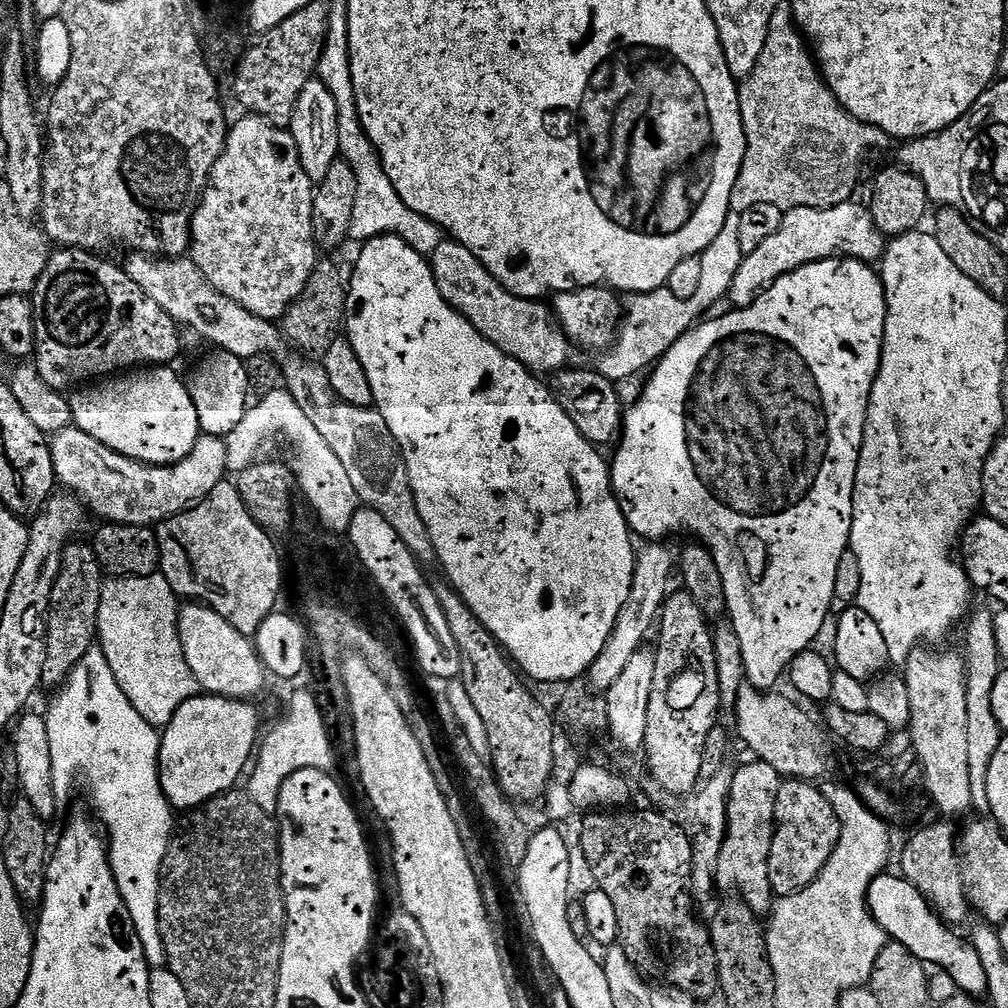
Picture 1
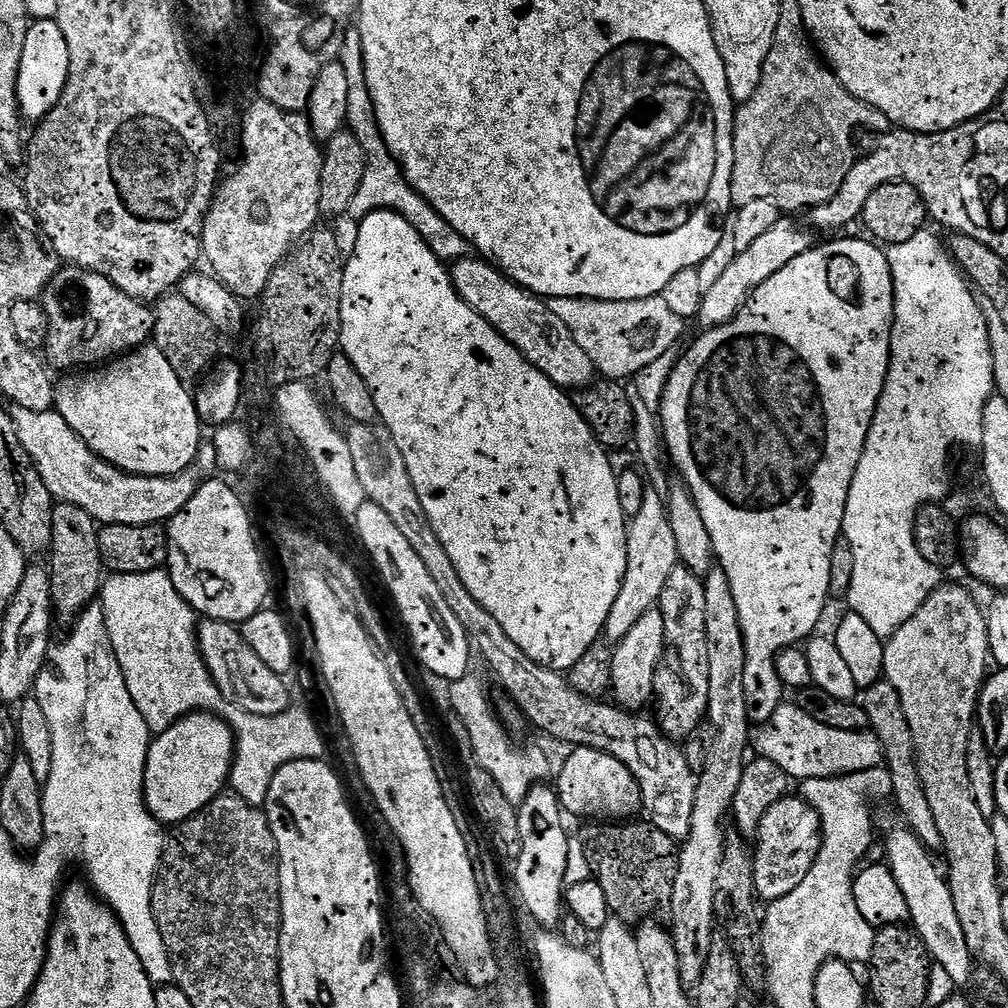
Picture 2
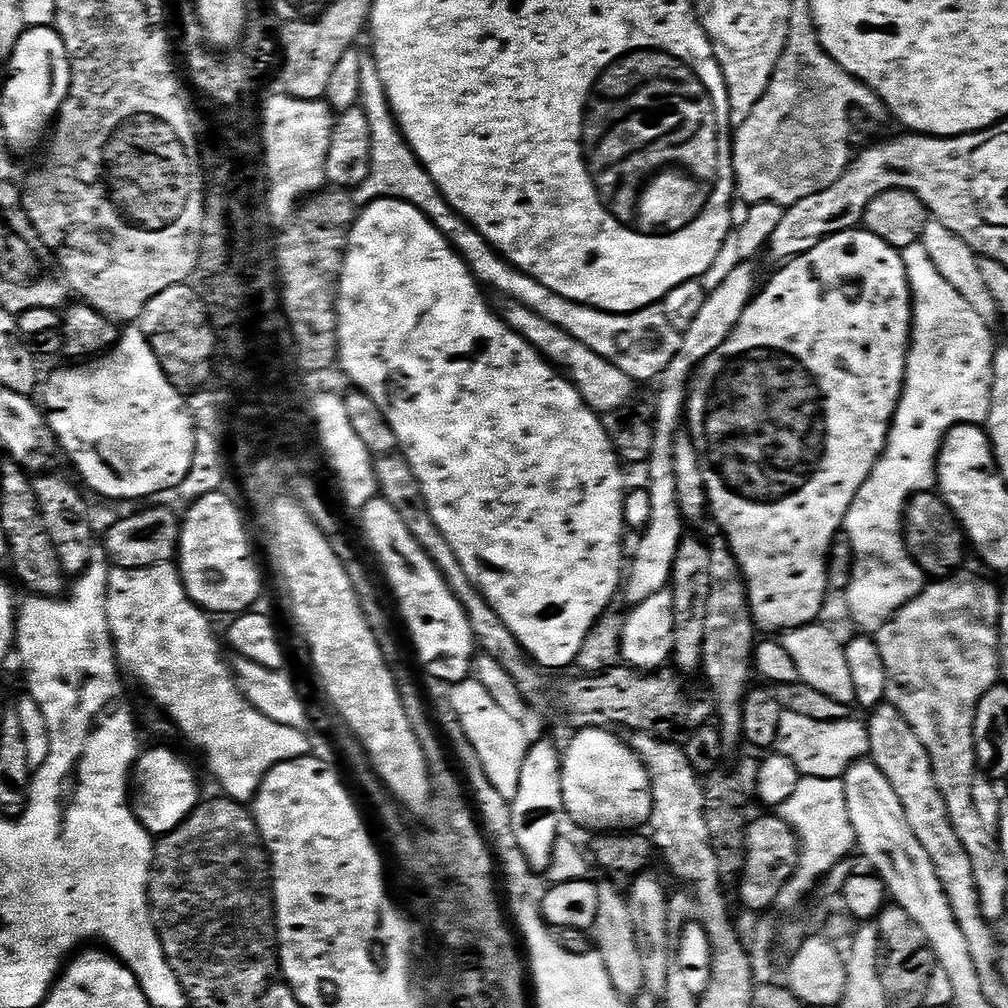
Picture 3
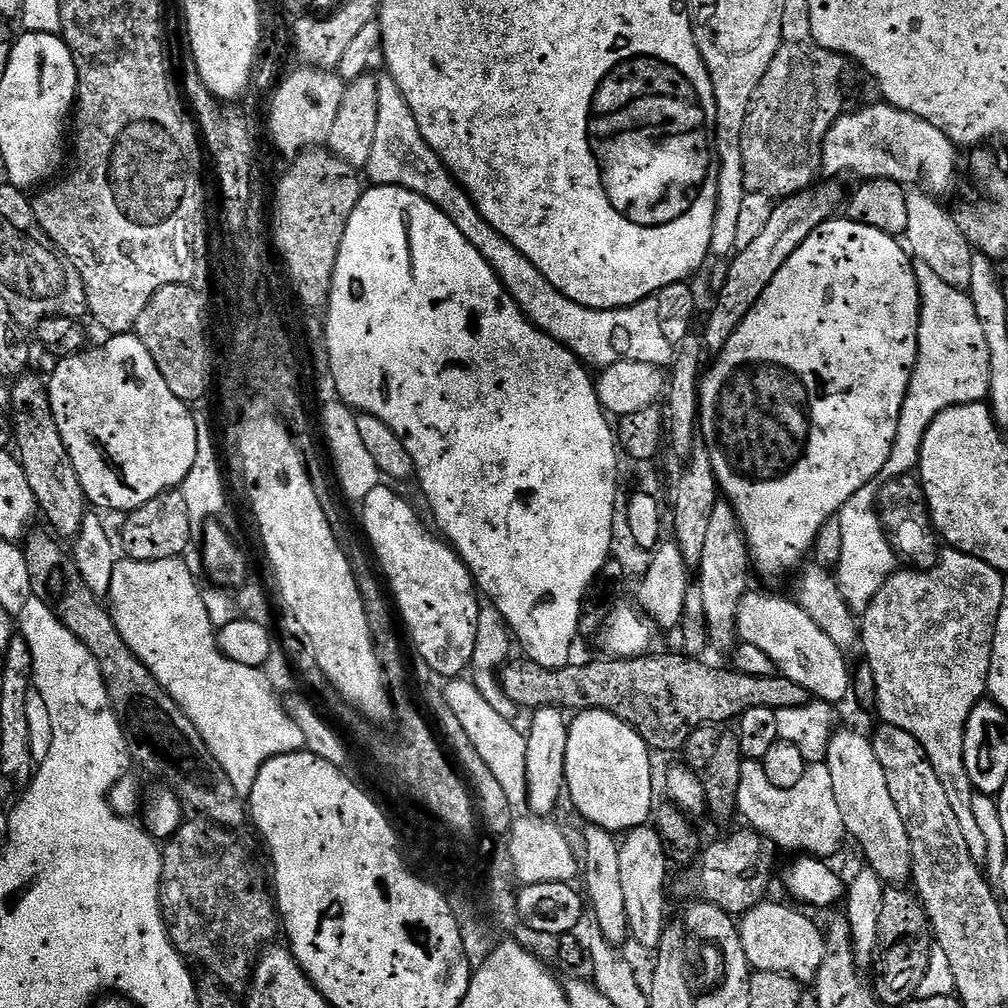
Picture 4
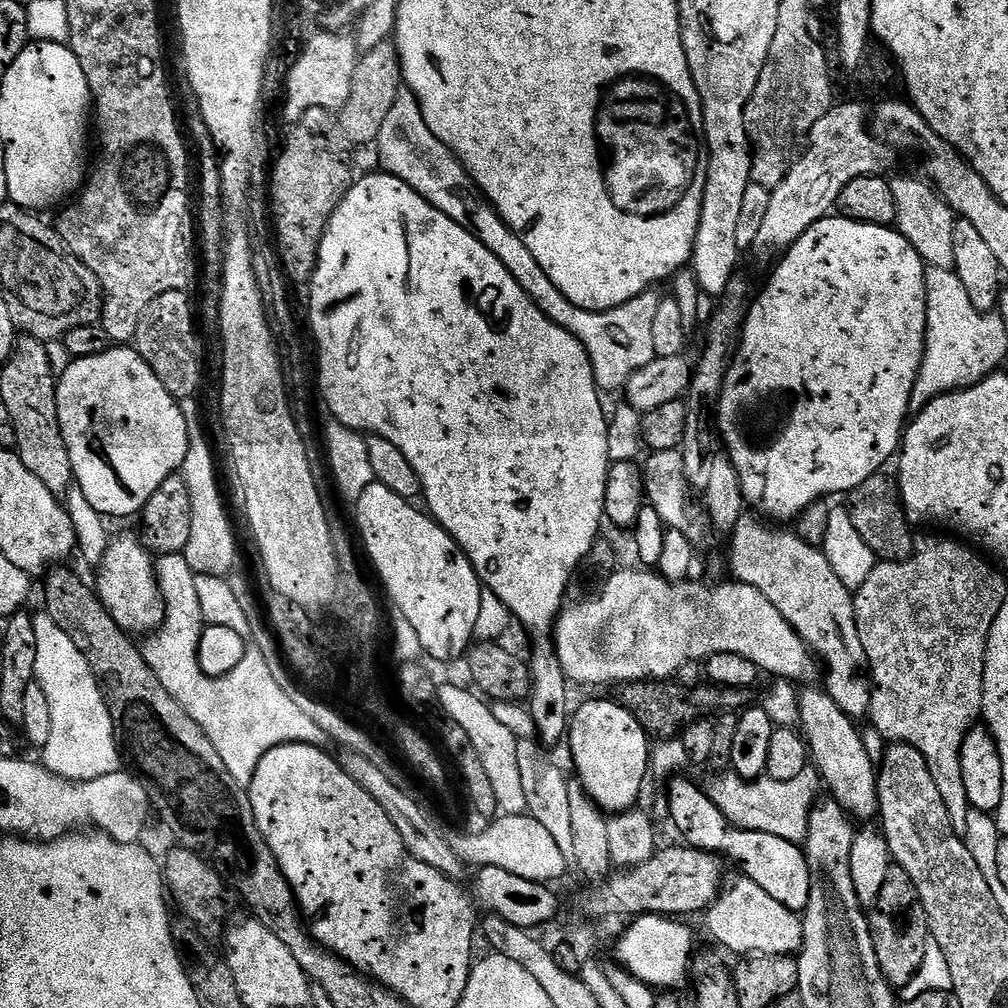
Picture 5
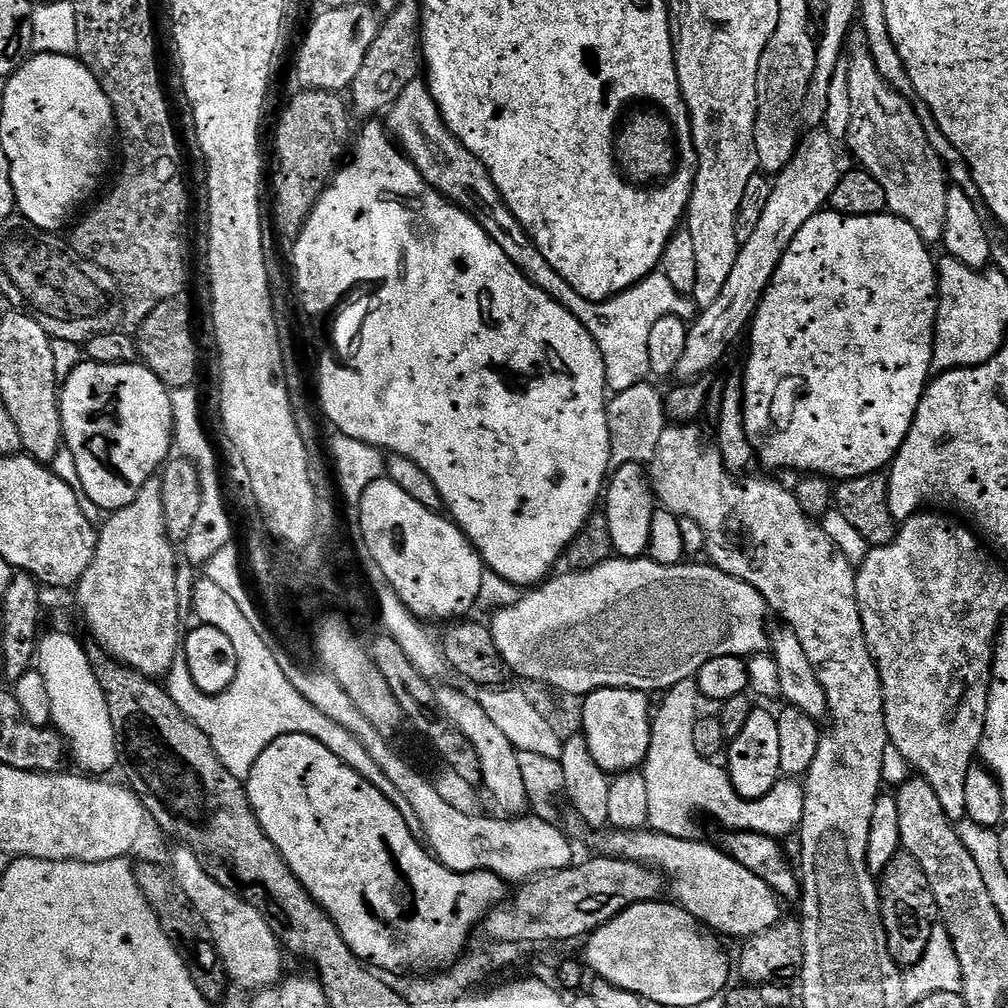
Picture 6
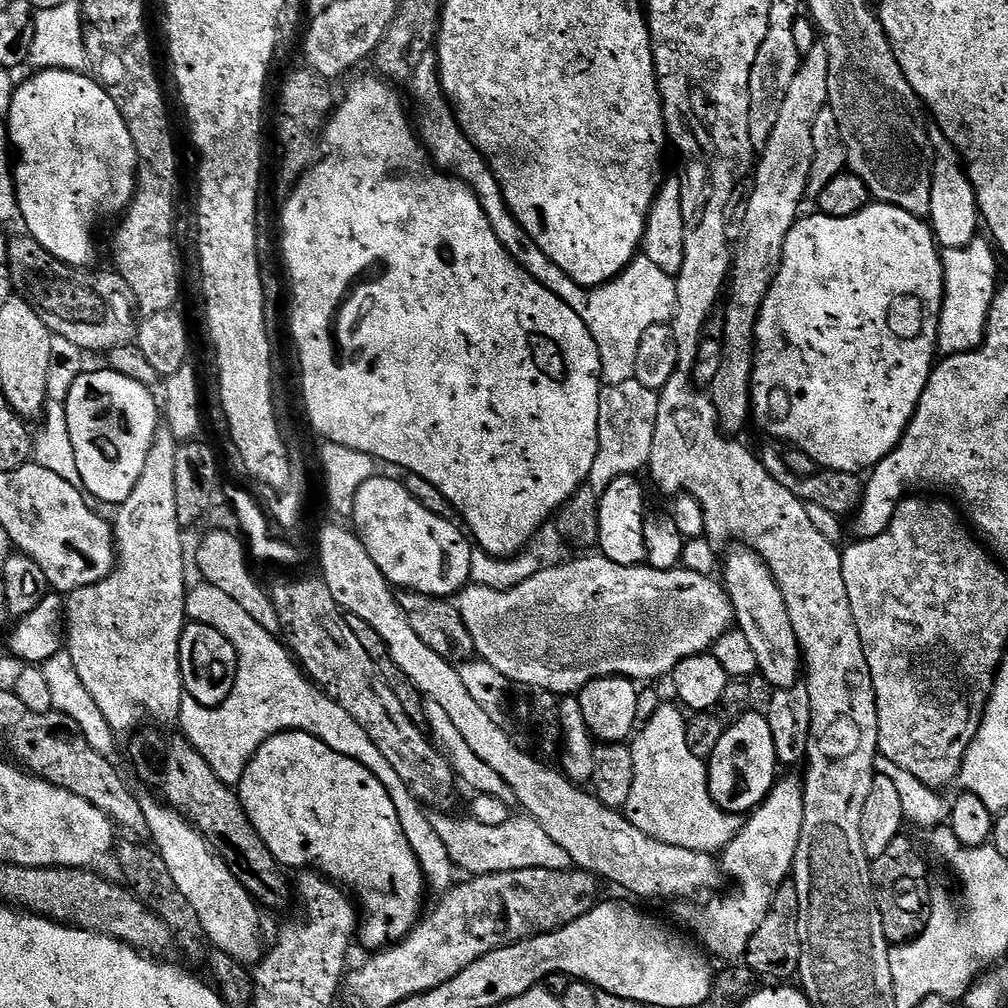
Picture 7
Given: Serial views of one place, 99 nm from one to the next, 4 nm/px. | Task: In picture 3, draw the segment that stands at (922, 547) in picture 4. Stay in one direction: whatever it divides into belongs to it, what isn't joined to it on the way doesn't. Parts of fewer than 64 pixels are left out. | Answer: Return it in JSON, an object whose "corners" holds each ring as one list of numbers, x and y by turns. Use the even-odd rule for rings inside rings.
{"corners":[[935,491,914,492,904,509,904,544,925,577,943,578,955,573,964,560,966,537,952,512,944,504,943,496]]}

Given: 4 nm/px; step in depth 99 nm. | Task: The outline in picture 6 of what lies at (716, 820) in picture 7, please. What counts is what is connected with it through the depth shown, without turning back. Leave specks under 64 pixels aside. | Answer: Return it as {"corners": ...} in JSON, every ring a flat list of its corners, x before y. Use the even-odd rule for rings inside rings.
{"corners":[[695,679,678,682,678,686,669,688,663,693,662,699,664,699,664,705,662,705,661,708,657,710,657,712,655,709,654,715,651,717,652,733,650,734,650,748,642,765,642,771,644,777,646,778,646,806,648,807,647,827,651,829,651,831,661,832,667,836,682,838,683,840,689,839,691,832,688,831,690,831,691,828,695,826,696,815,698,815,699,812,705,812,706,815,713,816,713,818,716,819,718,823,725,824,725,829,734,832,760,832,764,836,781,838,780,836,788,836,791,834,791,832,793,835,793,833,799,829,800,823,802,822,802,814,804,813,804,789,799,783,797,783,795,779,781,778,776,781,775,786,771,788,762,798,758,798,757,800,744,800,734,790,732,780,730,777,728,777,727,771,725,771,721,765,719,768,719,763,702,758,702,754,698,754,698,750,694,750,694,722,698,718,698,711,696,712,696,707,698,707,699,704,702,704,702,697,700,691,698,691,696,688]]}

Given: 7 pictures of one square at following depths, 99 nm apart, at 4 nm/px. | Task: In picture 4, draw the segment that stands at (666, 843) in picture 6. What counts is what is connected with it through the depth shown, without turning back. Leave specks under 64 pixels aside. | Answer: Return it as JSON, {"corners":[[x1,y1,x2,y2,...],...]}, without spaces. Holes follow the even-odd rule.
{"corners":[[761,902,753,906,750,911,743,913,738,924,749,964,757,972,786,974,799,980,801,985,811,985,824,957,826,936,821,925,819,928,810,917,803,916,799,907,787,908,784,904,768,903]]}

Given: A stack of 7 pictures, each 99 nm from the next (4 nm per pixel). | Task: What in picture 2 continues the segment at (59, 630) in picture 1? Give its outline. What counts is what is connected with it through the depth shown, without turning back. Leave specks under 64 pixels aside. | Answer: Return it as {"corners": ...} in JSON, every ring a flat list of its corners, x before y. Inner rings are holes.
{"corners":[[57,503,52,509,52,546,49,580,52,587,52,607,55,615,65,626,71,625,77,616,99,597,102,575,105,571,102,554,98,550,100,537,98,525,86,510,78,506]]}

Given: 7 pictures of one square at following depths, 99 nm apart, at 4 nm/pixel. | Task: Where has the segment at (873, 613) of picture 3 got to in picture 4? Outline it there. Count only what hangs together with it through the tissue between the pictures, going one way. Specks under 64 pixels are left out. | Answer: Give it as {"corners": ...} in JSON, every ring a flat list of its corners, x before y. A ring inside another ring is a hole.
{"corners":[[915,265,920,291,920,325,918,358,912,381,902,402,894,446,890,450,889,477,911,473,920,463,920,438,926,434,932,419,942,410,959,404,979,404,989,399,990,350,987,349,981,323,975,314,967,291,946,286,930,266],[872,486,858,490,858,494,854,494,850,502,842,505,838,513,842,526,842,558,834,575,842,598,846,598,846,606,854,614,862,614,867,610,874,594,882,590,882,586,898,568,898,557,888,542,883,524,880,523,876,493,877,489]]}

